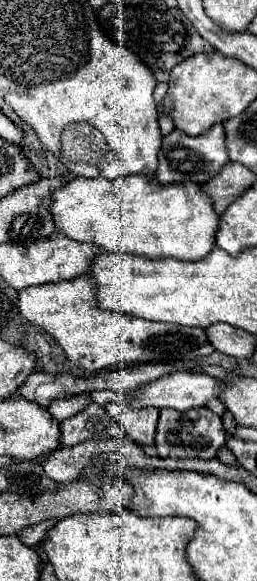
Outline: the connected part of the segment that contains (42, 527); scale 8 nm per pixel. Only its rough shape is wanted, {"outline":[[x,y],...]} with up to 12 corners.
{"outline":[[46,520],[20,532],[28,546],[38,546],[44,534],[56,524]]}

